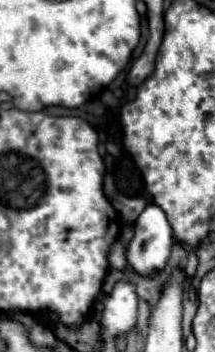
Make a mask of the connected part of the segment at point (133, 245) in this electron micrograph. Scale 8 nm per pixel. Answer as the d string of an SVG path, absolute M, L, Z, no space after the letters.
M149 204L135 220L133 238L125 248L127 270L133 270L137 276L161 272L171 258L171 246L173 236L165 212L159 206Z

